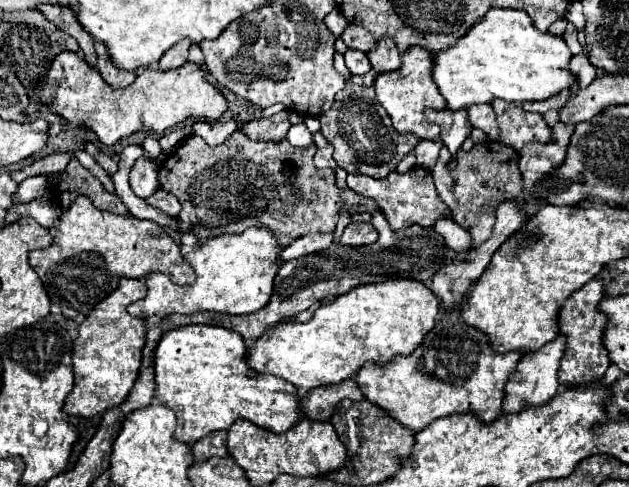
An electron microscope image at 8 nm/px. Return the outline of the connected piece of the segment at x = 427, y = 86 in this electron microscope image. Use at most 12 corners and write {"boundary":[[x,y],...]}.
{"boundary":[[411,46],[399,70],[375,78],[397,132],[437,140],[425,108],[447,107],[431,52]]}

